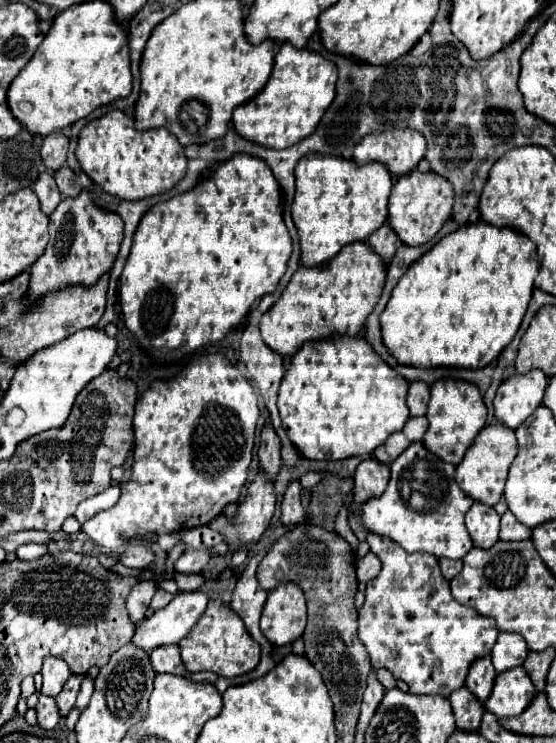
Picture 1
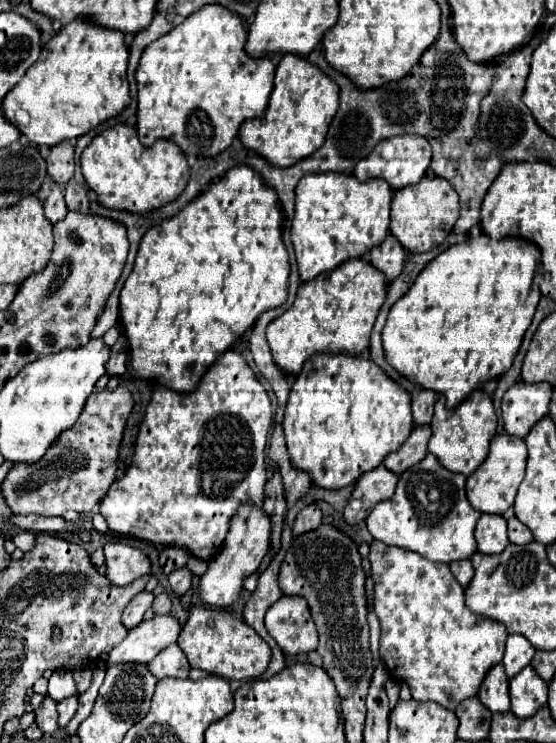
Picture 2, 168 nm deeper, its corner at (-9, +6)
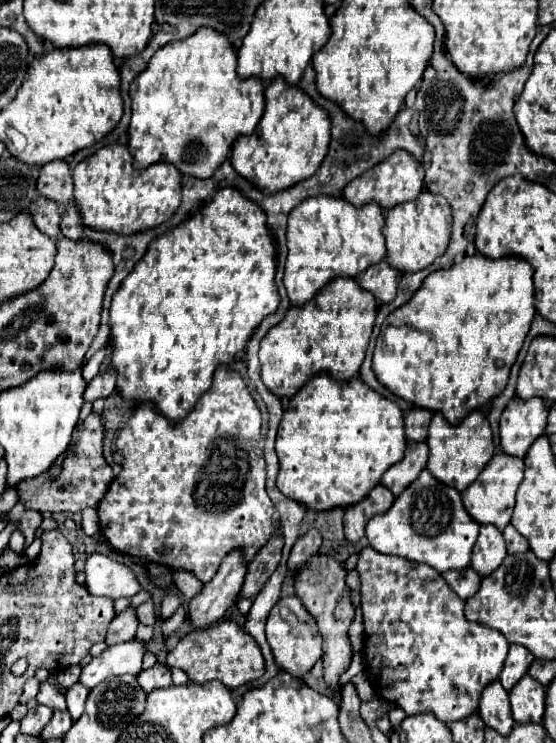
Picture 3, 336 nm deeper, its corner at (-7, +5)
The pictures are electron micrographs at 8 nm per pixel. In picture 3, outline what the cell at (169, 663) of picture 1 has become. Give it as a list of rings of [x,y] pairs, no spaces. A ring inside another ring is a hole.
[[[155,664],[153,668],[143,670],[137,676],[137,682],[145,692],[151,692],[151,690],[157,690],[157,688],[169,688],[171,686],[171,674],[169,674],[167,666]]]

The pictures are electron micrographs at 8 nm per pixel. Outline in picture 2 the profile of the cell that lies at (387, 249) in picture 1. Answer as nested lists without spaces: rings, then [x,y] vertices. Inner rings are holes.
[[[391,233],[377,247],[373,247],[369,253],[369,261],[379,271],[385,273],[387,281],[393,281],[401,273],[405,259],[407,259],[405,247],[399,245],[399,241]]]

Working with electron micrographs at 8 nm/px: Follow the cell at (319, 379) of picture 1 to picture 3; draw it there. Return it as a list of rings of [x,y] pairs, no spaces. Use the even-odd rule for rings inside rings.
[[[319,374],[291,398],[289,410],[283,414],[277,434],[277,488],[289,500],[295,500],[315,512],[347,508],[361,502],[381,482],[385,470],[403,458],[405,448],[407,442],[403,442],[403,412],[395,402],[379,396],[359,378],[335,382],[327,374]]]

